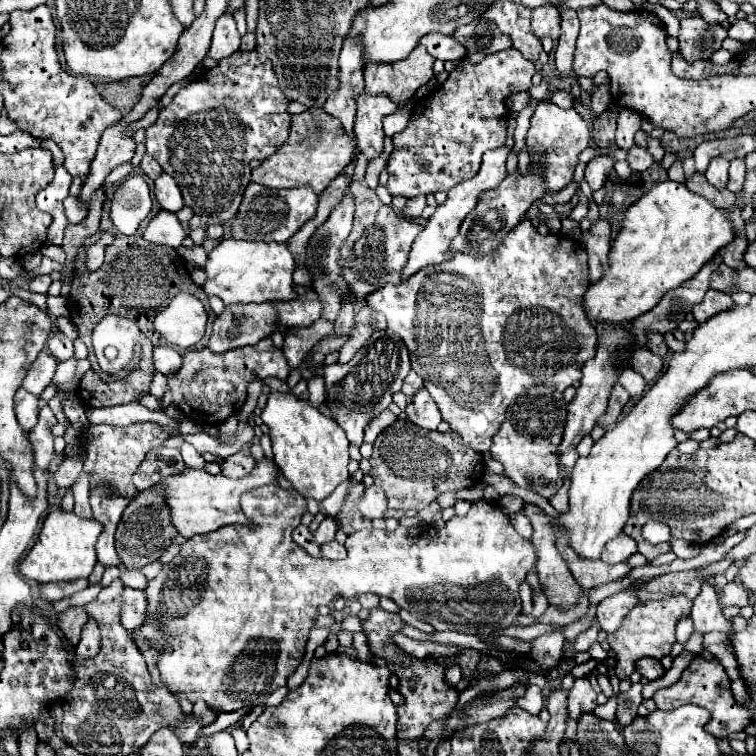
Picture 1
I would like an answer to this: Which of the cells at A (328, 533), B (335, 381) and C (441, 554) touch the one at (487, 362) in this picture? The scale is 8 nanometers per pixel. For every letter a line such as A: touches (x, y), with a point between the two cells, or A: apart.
A: apart
B: touches (403, 343)
C: apart

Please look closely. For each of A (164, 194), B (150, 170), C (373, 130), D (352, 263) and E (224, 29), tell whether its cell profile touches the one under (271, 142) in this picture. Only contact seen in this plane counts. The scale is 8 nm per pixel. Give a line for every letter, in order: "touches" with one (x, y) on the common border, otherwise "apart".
A: touches (177, 185)
B: touches (155, 161)
C: apart
D: apart
E: touches (229, 55)

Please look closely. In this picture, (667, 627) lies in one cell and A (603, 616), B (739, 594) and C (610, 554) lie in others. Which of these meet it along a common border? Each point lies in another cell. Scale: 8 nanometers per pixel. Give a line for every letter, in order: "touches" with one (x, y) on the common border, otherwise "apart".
A: touches (623, 618)
B: apart
C: apart

